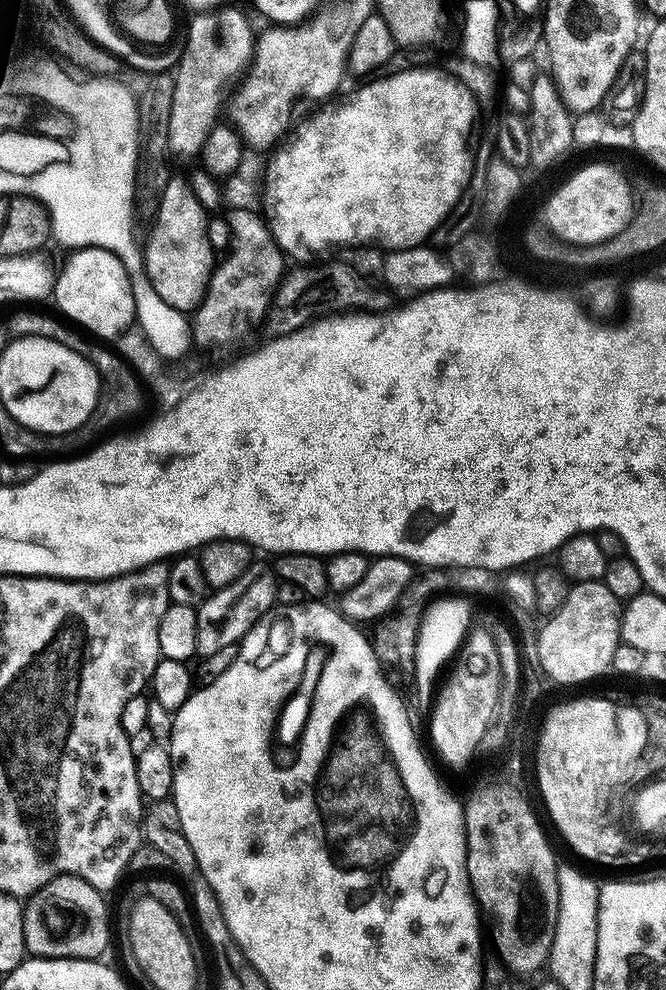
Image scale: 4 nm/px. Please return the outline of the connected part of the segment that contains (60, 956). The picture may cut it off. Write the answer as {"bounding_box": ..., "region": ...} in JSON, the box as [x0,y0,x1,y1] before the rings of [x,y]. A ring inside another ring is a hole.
{"bounding_box":[24,876,108,960],"region":[[[59,876],[46,882],[46,886],[27,897],[24,904],[27,955],[46,960],[94,960],[103,957],[103,952],[108,948],[108,908],[104,900],[105,893],[77,876]]]}

